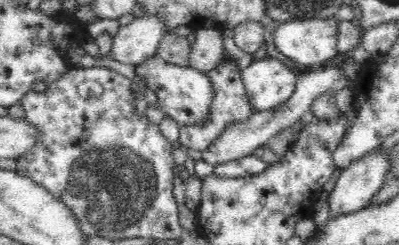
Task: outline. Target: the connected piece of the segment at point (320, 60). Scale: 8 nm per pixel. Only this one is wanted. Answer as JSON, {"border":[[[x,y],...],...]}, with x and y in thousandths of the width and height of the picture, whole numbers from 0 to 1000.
{"border":[[[835,69],[702,94],[682,147],[684,176],[742,261],[810,273],[847,212],[847,98]]]}

